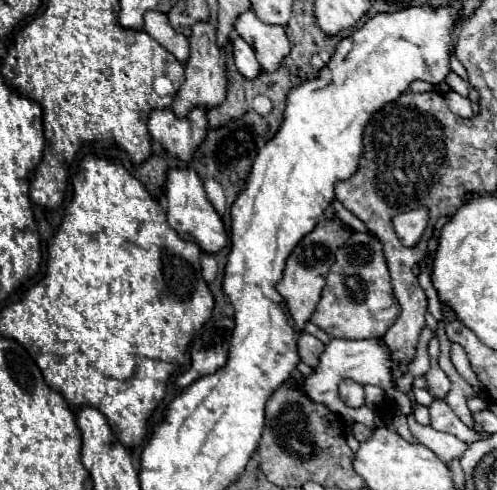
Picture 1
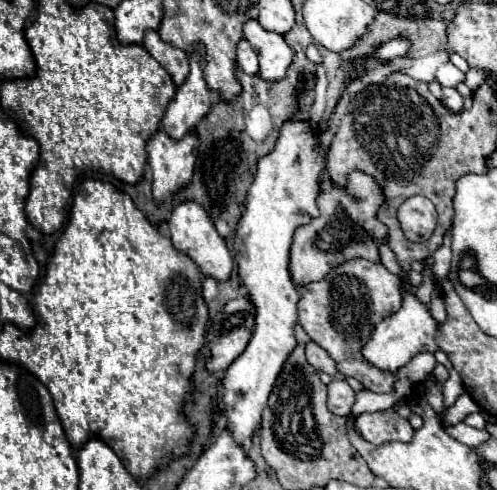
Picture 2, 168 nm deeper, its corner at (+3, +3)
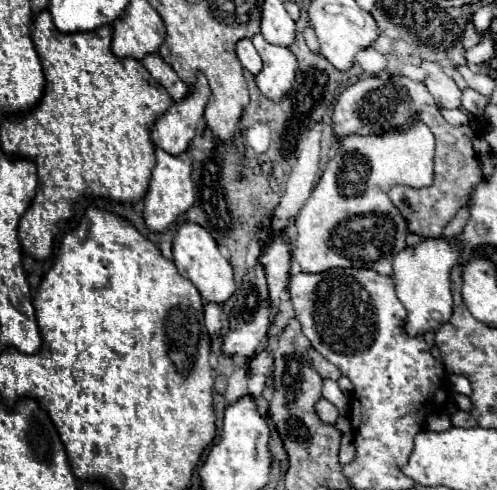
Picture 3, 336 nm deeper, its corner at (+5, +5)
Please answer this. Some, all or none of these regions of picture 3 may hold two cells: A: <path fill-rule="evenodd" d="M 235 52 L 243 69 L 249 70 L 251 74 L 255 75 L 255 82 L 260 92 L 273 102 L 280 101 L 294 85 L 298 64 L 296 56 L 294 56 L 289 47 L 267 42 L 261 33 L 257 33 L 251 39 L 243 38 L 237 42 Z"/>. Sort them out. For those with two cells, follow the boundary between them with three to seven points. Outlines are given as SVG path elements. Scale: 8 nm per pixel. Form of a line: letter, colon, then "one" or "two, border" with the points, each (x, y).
A: two, border (251, 38), (253, 47), (262, 62), (261, 68), (254, 74)

